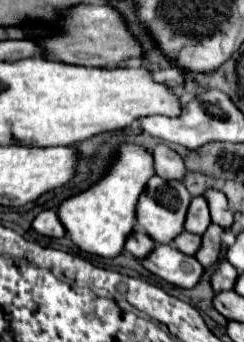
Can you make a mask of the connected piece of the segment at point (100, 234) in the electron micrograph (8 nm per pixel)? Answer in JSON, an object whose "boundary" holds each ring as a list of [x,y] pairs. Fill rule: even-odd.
{"boundary":[[[131,142],[119,144],[117,156],[113,158],[105,176],[85,192],[63,200],[57,208],[57,216],[67,230],[71,242],[83,252],[103,258],[115,258],[123,250],[123,244],[133,230],[135,202],[153,174],[153,158],[143,146]]]}

